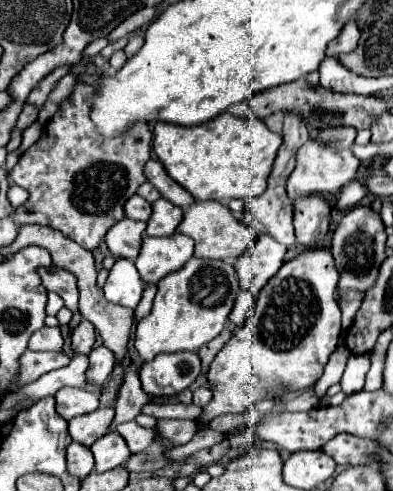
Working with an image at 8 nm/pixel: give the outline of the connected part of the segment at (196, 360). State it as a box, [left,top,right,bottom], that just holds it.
[140,351,200,397]

